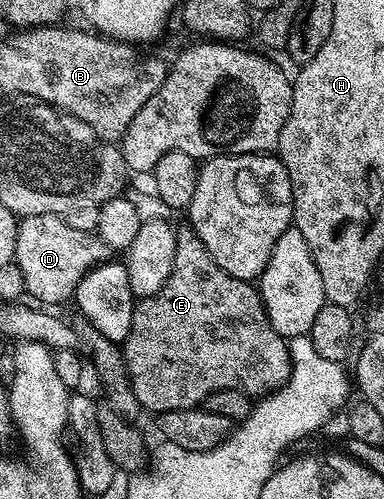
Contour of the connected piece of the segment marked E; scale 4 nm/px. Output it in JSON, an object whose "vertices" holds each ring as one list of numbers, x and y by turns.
{"vertices":[[184,227,176,234,176,254,174,255,174,267,170,271,170,279,162,288,149,297,141,297,135,302,132,310,132,322,130,323,130,335,122,342,122,350,125,359,125,367,128,369,129,382,132,384,134,395,137,396,138,403,145,409,153,409,156,415,170,411,173,407,196,407,207,402,208,394,216,389,241,389,249,395,267,395,275,389,281,389,292,373,292,356,288,350,289,342,270,323,270,319,264,310,264,304,260,298,260,290,251,281,234,279,234,275,226,275,218,263,206,251,202,239,198,239,191,227]]}

